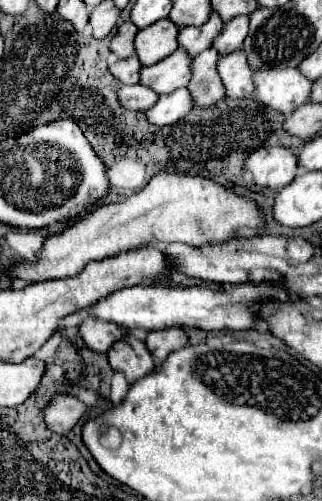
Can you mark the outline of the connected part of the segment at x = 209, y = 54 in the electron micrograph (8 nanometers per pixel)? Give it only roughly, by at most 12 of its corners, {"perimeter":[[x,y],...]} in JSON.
{"perimeter":[[218,51],[194,59],[188,89],[196,107],[210,107],[226,95],[216,71]]}

